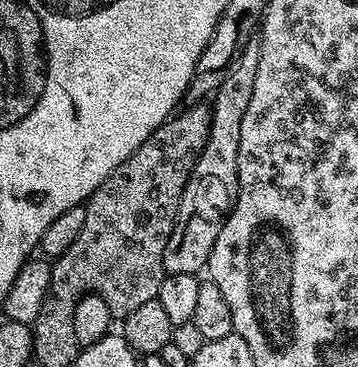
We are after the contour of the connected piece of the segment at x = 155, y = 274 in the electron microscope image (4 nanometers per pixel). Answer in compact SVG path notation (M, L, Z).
M195 103L186 107L187 109L185 112L182 113L181 111L169 117L168 121L162 124L161 127L125 161L125 163L121 163L121 166L117 167L117 170L113 171L113 174L109 175L104 183L101 183L101 187L99 187L85 203L85 220L84 226L81 227L80 234L77 235L72 246L65 251L64 255L61 255L52 262L52 266L59 269L59 293L63 293L63 289L67 289L67 293L71 293L71 314L74 314L74 308L83 296L97 296L103 299L105 305L110 309L112 318L115 319L125 318L141 307L142 304L154 301L158 298L161 283L164 277L166 277L164 271L165 247L168 245L169 235L172 234L172 229L175 226L176 215L180 207L180 200L184 195L184 189L192 175L192 169L195 166L196 159L199 157L200 151L204 149L205 143L208 141L209 131L211 130L212 113L208 104Z

